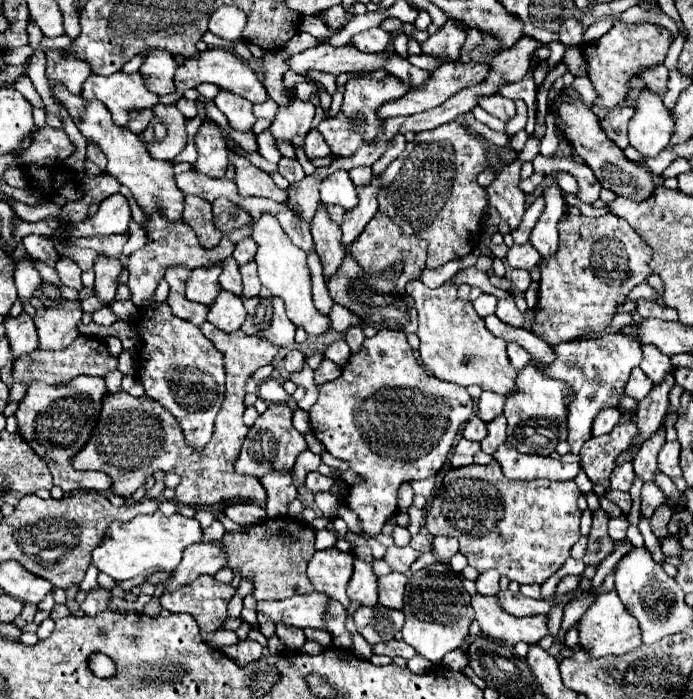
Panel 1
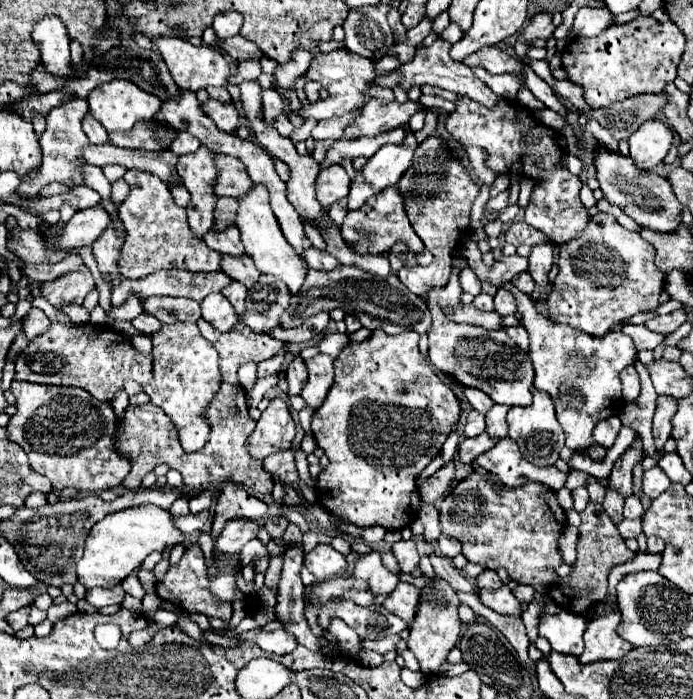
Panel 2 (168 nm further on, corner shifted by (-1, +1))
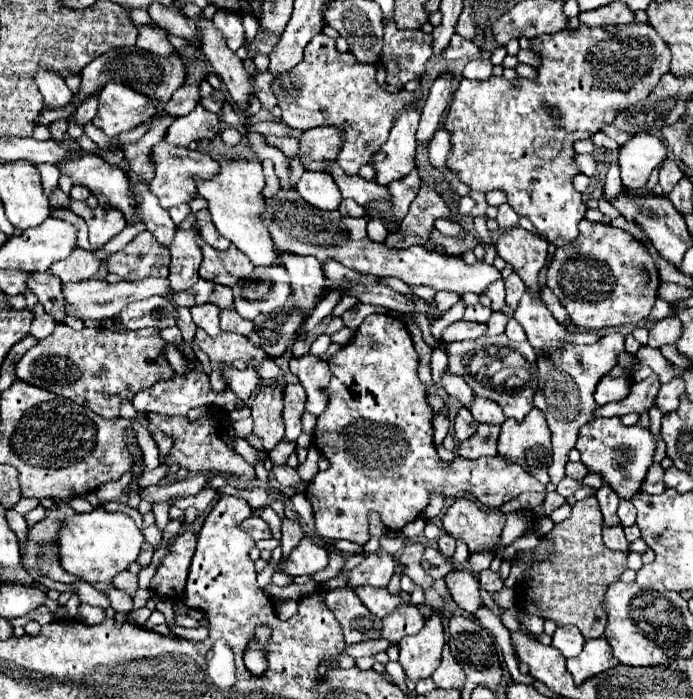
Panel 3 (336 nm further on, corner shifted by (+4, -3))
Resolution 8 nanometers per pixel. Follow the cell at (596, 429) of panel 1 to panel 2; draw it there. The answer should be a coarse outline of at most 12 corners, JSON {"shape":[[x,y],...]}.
{"shape":[[617,415],[593,429],[595,443],[611,447],[621,421]]}

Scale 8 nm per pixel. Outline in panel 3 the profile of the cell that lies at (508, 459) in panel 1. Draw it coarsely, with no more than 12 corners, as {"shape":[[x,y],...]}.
{"shape":[[402,319],[328,365],[306,487],[316,535],[368,543],[432,493],[498,509],[544,491],[500,455],[438,457]]}

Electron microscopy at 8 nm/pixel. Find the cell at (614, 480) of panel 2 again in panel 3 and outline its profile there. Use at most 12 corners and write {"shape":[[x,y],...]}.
{"shape":[[602,485],[596,493],[604,525],[620,525],[618,495]]}

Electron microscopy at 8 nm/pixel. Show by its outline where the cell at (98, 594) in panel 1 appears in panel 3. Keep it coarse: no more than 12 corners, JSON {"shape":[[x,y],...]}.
{"shape":[[120,589],[108,591],[114,611],[130,613],[132,597]]}

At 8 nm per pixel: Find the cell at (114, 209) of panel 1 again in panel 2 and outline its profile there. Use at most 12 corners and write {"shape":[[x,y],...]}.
{"shape":[[99,203],[77,211],[59,237],[41,229],[57,249],[91,245],[111,223]]}

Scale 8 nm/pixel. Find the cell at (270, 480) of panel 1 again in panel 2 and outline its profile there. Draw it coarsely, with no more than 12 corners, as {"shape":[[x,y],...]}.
{"shape":[[291,451],[263,459],[263,467],[281,483],[295,483],[297,469]]}

